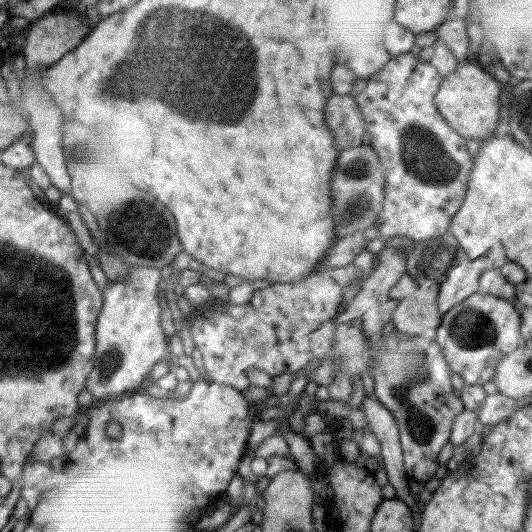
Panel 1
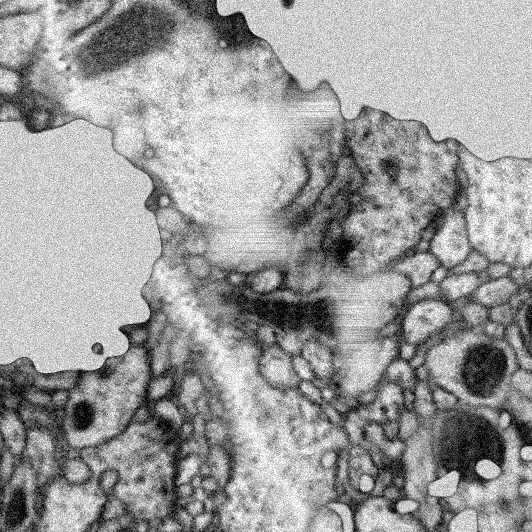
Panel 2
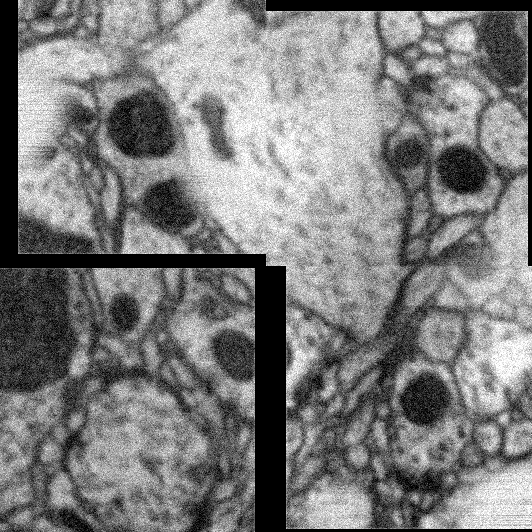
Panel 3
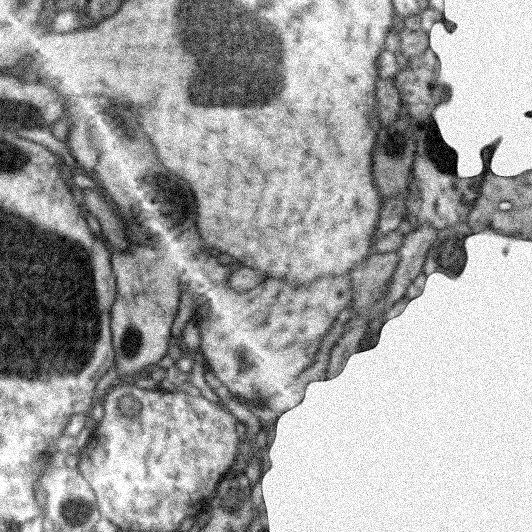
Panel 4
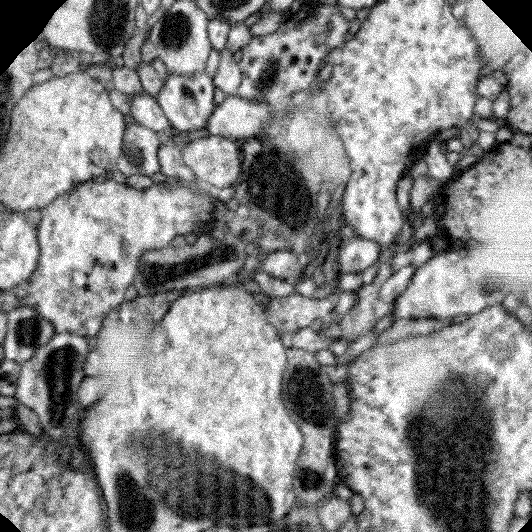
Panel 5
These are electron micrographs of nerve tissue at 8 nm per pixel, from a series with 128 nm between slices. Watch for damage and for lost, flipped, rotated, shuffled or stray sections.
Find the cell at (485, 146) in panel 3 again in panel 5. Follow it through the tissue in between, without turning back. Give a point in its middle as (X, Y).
(3, 249)

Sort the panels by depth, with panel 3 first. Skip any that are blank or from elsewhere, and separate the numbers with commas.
3, 4, 1, 5, 2

